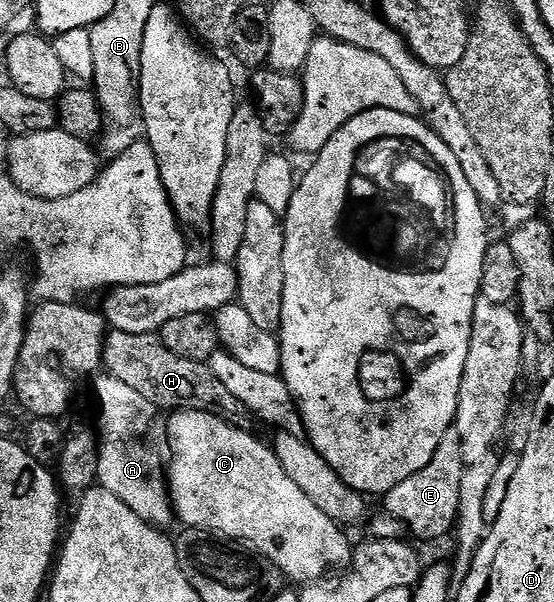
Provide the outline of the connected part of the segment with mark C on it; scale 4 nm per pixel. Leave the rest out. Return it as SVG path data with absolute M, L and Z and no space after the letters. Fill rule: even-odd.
M182 408L173 411L169 416L172 417L168 420L168 448L172 451L172 461L170 459L167 461L166 471L169 491L172 493L172 511L175 519L179 523L181 520L181 525L184 528L201 528L204 532L219 534L230 540L242 540L245 544L251 544L257 552L270 558L270 562L274 562L274 566L278 566L289 581L297 580L297 585L300 586L327 577L329 575L328 568L341 567L340 569L343 569L351 561L354 548L351 543L348 545L348 540L344 537L345 529L336 521L326 518L326 514L322 514L322 510L318 510L318 506L314 506L314 502L310 502L310 498L306 498L304 491L298 487L298 482L294 482L294 478L290 478L290 474L286 474L286 470L280 459L276 457L275 451L269 445L267 448L258 437L251 436L253 433L249 429L235 428L227 420L215 416L213 412L203 412L197 408Z

